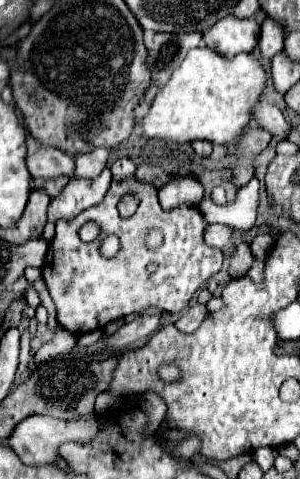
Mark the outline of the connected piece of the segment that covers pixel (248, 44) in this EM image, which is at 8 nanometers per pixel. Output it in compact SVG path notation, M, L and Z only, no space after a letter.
M227 16L207 30L203 40L221 56L235 58L241 52L253 52L259 42L259 34L261 26L255 22L255 18L239 20L235 16Z

